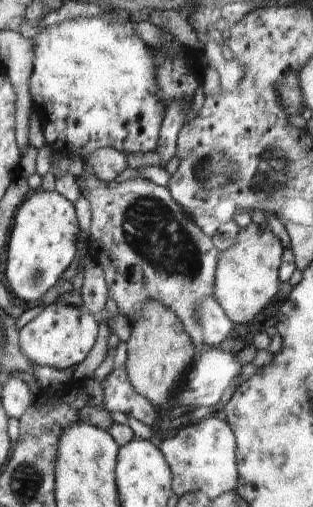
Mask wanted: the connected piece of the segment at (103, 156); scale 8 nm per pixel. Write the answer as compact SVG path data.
M110 147L98 148L90 156L84 158L84 163L90 166L90 170L94 170L102 182L114 181L121 172L128 168L126 154Z

